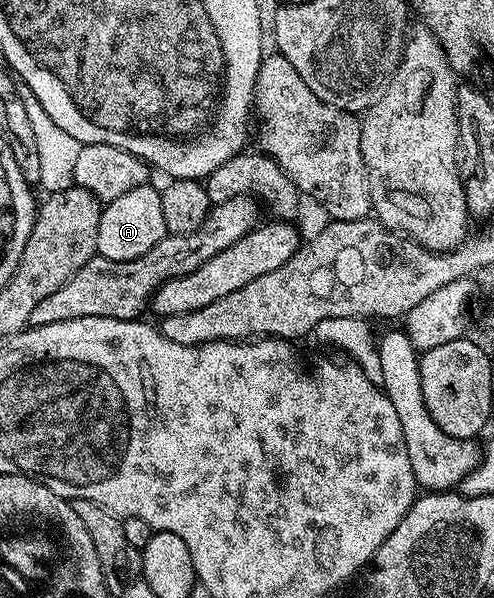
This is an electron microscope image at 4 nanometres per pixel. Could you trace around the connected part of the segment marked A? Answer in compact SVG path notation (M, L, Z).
M148 183L141 187L133 187L133 191L125 191L125 195L117 195L117 199L106 202L102 206L97 227L96 254L114 261L128 261L145 255L152 247L157 247L163 237L168 236L165 227L165 215L161 208L161 192Z

